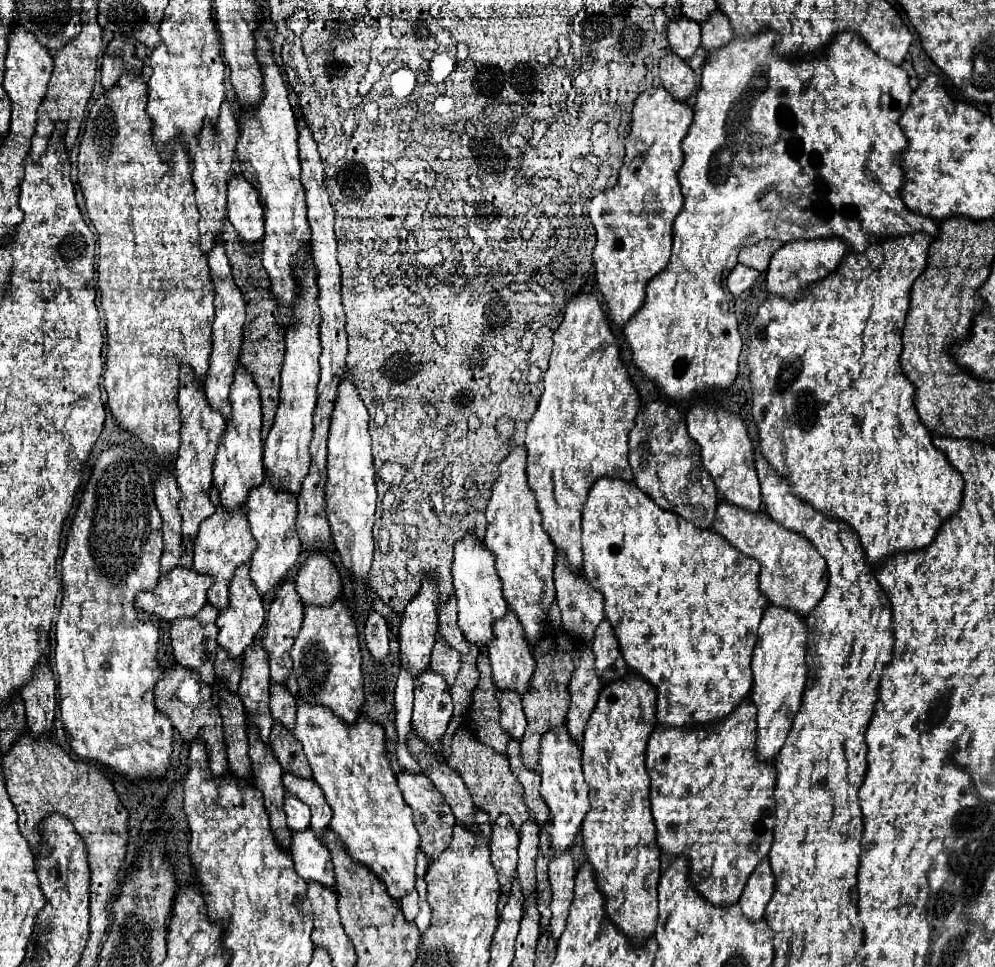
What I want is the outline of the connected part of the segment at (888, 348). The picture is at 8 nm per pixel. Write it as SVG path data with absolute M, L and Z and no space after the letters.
M915 232L911 236L897 236L897 238L875 238L867 250L863 252L847 252L837 266L835 272L825 276L823 280L805 288L805 296L801 300L787 300L781 296L767 296L765 302L759 306L759 312L749 326L749 356L747 364L751 368L751 390L753 390L753 418L759 428L759 442L763 456L767 462L791 482L791 492L805 502L809 502L815 510L829 514L833 518L845 520L853 526L859 534L861 544L865 548L869 564L877 566L879 560L903 552L903 550L919 550L933 542L939 526L945 518L951 516L961 504L963 498L963 476L949 464L947 456L937 450L931 442L931 432L925 428L921 418L915 410L915 386L903 374L899 366L901 356L901 330L905 324L907 308L909 308L909 292L917 276L925 270L929 244L933 242L931 236Z

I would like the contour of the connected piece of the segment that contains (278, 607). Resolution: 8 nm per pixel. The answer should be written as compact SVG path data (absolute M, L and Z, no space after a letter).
M289 578L277 588L277 594L275 594L271 608L269 608L269 614L267 614L267 624L265 624L265 634L263 634L263 648L269 654L269 666L271 666L271 680L273 682L281 682L281 684L287 682L287 676L291 672L289 650L295 642L295 636L301 628L301 622L303 622L303 602L295 590L295 582Z

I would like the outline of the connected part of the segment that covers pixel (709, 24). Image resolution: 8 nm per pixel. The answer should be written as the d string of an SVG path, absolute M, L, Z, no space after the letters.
M717 8L713 12L713 16L709 16L709 20L705 20L701 24L703 28L703 42L701 46L709 52L713 48L719 48L719 46L725 46L729 40L733 40L733 28L729 24L729 18Z

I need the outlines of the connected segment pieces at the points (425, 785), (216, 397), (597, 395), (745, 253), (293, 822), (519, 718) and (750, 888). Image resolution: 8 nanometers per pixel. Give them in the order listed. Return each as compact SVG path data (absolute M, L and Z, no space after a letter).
M401 770L397 776L399 788L403 792L405 802L411 806L413 810L413 818L415 818L415 828L421 836L421 850L429 856L429 864L447 848L447 844L451 842L451 832L453 832L453 824L455 824L455 816L451 812L451 808L447 806L447 802L443 800L441 792L437 792L437 788L433 786L433 782L423 776L423 774L415 774L411 770Z
M217 236L217 242L213 250L207 256L209 268L211 268L211 280L215 284L215 320L213 320L213 336L211 336L211 358L209 358L209 372L205 378L205 392L207 400L213 406L213 410L223 412L223 416L229 420L231 404L229 404L229 386L233 384L233 370L239 362L239 352L241 352L241 330L245 322L245 302L239 292L239 288L233 282L231 266L223 248L223 238Z
M575 294L567 300L567 310L565 310L565 318L561 322L561 326L555 330L553 334L553 352L551 352L551 360L549 360L549 368L543 376L543 384L545 384L545 390L539 398L539 406L533 414L533 418L529 420L527 424L527 438L525 438L525 448L529 452L529 458L527 458L527 476L529 476L529 486L531 490L537 494L537 504L539 504L539 512L543 514L543 528L547 530L547 534L551 536L553 544L563 550L567 554L567 560L571 564L573 570L579 570L581 568L581 562L583 562L583 554L581 554L581 506L587 498L587 492L589 488L593 486L593 482L601 476L617 476L621 480L633 480L631 476L631 466L627 462L627 434L631 432L633 424L635 424L635 416L637 416L637 410L641 406L639 402L639 392L637 388L633 386L629 374L627 374L627 368L619 356L619 344L617 344L617 338L613 336L611 328L609 328L609 322L601 310L601 304L597 302L597 298L593 294Z
M769 240L769 242L759 242L759 244L753 244L753 246L747 246L739 252L739 262L755 268L759 272L765 272L773 252L779 250L779 248L781 248L781 242L777 242L777 240L773 240L773 244Z
M285 792L285 800L283 800L283 810L287 814L287 826L291 832L301 832L309 826L309 806L303 804L297 796L293 796L291 792Z
M497 690L495 696L501 704L501 726L509 732L511 738L521 740L527 726L523 706L521 706L521 696L513 690Z
M765 858L757 864L753 874L749 876L745 890L739 898L739 906L741 906L743 914L747 916L747 920L751 920L751 922L763 920L763 914L765 914L767 902L771 900L773 890L775 890L775 876L771 872L769 858Z

